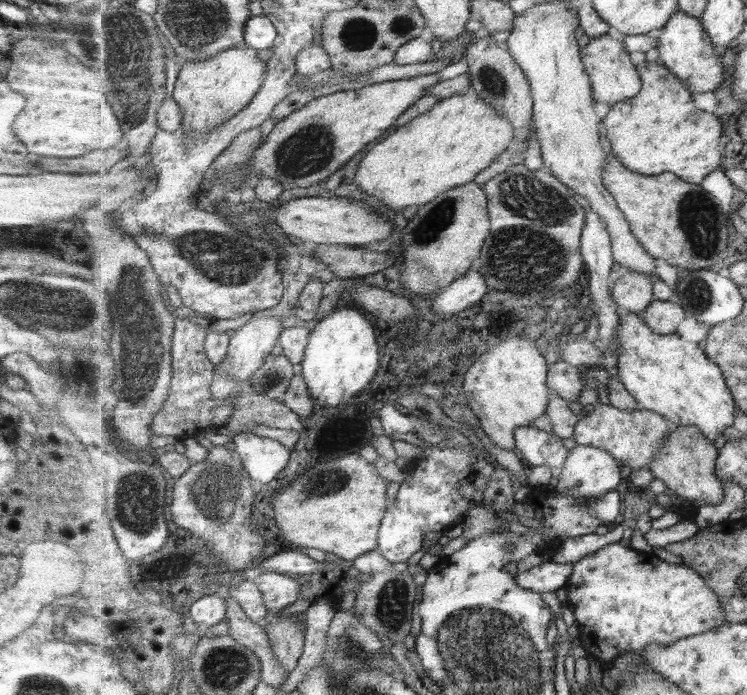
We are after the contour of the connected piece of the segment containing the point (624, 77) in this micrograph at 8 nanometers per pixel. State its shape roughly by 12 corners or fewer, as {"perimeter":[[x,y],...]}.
{"perimeter":[[621,40],[581,47],[593,97],[610,107],[635,98],[640,72]]}

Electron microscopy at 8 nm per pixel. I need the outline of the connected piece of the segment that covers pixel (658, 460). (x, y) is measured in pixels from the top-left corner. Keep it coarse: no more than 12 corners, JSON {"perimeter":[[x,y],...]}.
{"perimeter":[[678,426],[649,468],[677,496],[718,506],[719,448]]}

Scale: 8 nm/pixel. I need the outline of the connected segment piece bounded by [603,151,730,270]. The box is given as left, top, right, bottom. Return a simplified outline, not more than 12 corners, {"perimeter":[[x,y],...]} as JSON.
{"perimeter":[[633,172],[603,183],[656,259],[711,269],[729,214],[701,184]]}

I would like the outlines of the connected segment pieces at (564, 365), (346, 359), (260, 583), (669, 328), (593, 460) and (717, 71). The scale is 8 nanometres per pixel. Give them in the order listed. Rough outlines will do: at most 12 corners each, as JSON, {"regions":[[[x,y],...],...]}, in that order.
{"regions":[[[548,367],[548,386],[574,405],[583,390],[580,369]],[[334,309],[309,337],[315,404],[349,402],[381,368],[378,329]],[[265,571],[253,577],[268,610],[301,598],[301,581]],[[657,300],[641,313],[653,332],[677,332],[689,313]],[[577,443],[556,487],[572,498],[622,489],[626,469],[609,452]],[[699,17],[663,27],[661,64],[693,92],[725,80],[722,52]]]}

